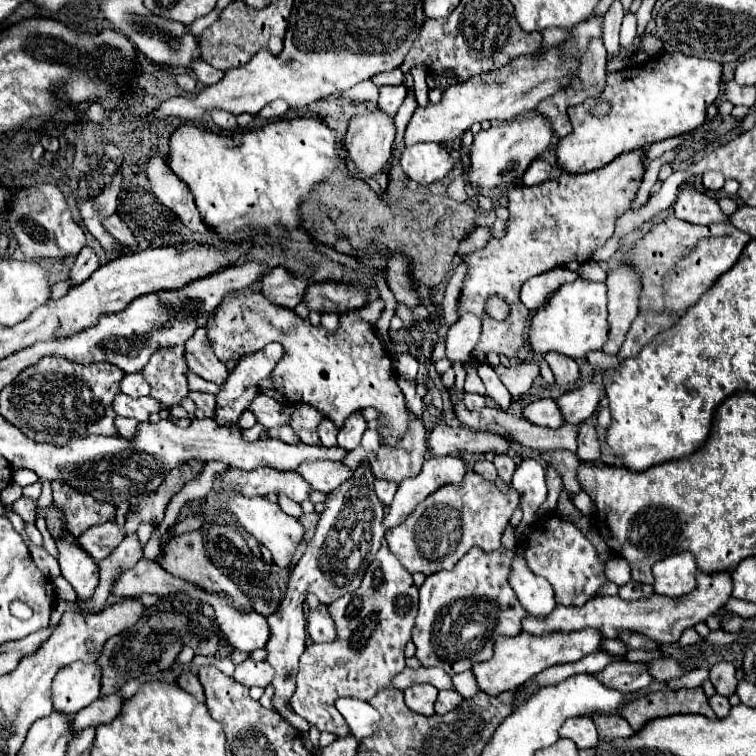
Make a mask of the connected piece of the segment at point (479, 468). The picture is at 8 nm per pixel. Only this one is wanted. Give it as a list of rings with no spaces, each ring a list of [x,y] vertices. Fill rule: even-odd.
[[[478,460],[478,462],[474,462],[472,470],[474,470],[476,474],[484,476],[484,478],[486,478],[486,480],[490,480],[490,482],[494,482],[494,480],[496,480],[496,468],[494,468],[494,464],[492,464],[492,462]]]

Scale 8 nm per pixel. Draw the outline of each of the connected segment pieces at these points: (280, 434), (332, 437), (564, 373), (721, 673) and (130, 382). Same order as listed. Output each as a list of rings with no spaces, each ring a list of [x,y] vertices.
[[[280,426],[280,428],[274,428],[274,430],[268,430],[272,438],[278,438],[286,444],[300,444],[300,436],[290,428],[290,426]]]
[[[324,418],[320,424],[318,424],[318,436],[322,440],[324,446],[336,446],[336,434],[338,434],[338,428],[328,420]]]
[[[546,352],[544,360],[550,364],[550,368],[552,368],[554,376],[556,376],[556,386],[564,388],[570,382],[578,380],[580,368],[578,368],[578,364],[576,364],[574,358],[568,358],[568,356],[558,354],[558,352]]]
[[[720,662],[720,664],[712,666],[710,680],[712,680],[716,692],[722,696],[732,696],[736,692],[736,674],[734,674],[734,666],[730,662]]]
[[[142,372],[136,374],[126,374],[124,382],[122,382],[122,392],[128,396],[148,396],[150,394],[150,384],[146,382]]]

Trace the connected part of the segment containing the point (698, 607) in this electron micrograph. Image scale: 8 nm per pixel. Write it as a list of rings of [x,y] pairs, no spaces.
[[[698,574],[698,586],[694,592],[680,596],[680,598],[670,598],[670,596],[660,596],[654,594],[650,598],[626,602],[620,596],[596,596],[590,602],[586,602],[582,608],[580,606],[556,606],[548,616],[534,616],[528,614],[522,620],[522,630],[533,635],[542,635],[546,632],[563,631],[570,632],[586,627],[598,628],[606,638],[618,638],[620,632],[638,632],[644,634],[646,638],[654,640],[656,644],[674,644],[682,636],[686,628],[696,626],[698,622],[706,620],[710,614],[716,614],[730,598],[732,592],[732,582],[730,574]]]

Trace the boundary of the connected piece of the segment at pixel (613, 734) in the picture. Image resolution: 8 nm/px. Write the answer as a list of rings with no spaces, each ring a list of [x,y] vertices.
[[[618,714],[618,718],[592,718],[596,730],[602,740],[616,740],[616,738],[630,738],[634,736],[632,726]]]

